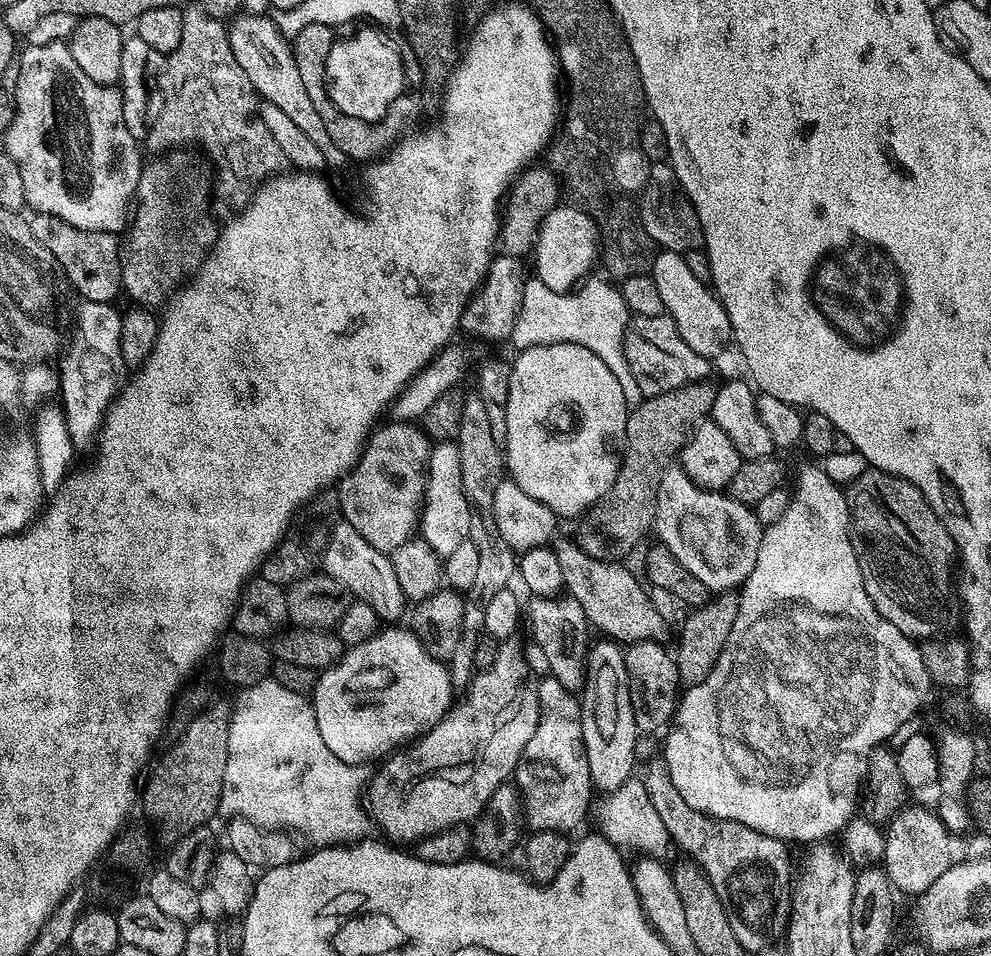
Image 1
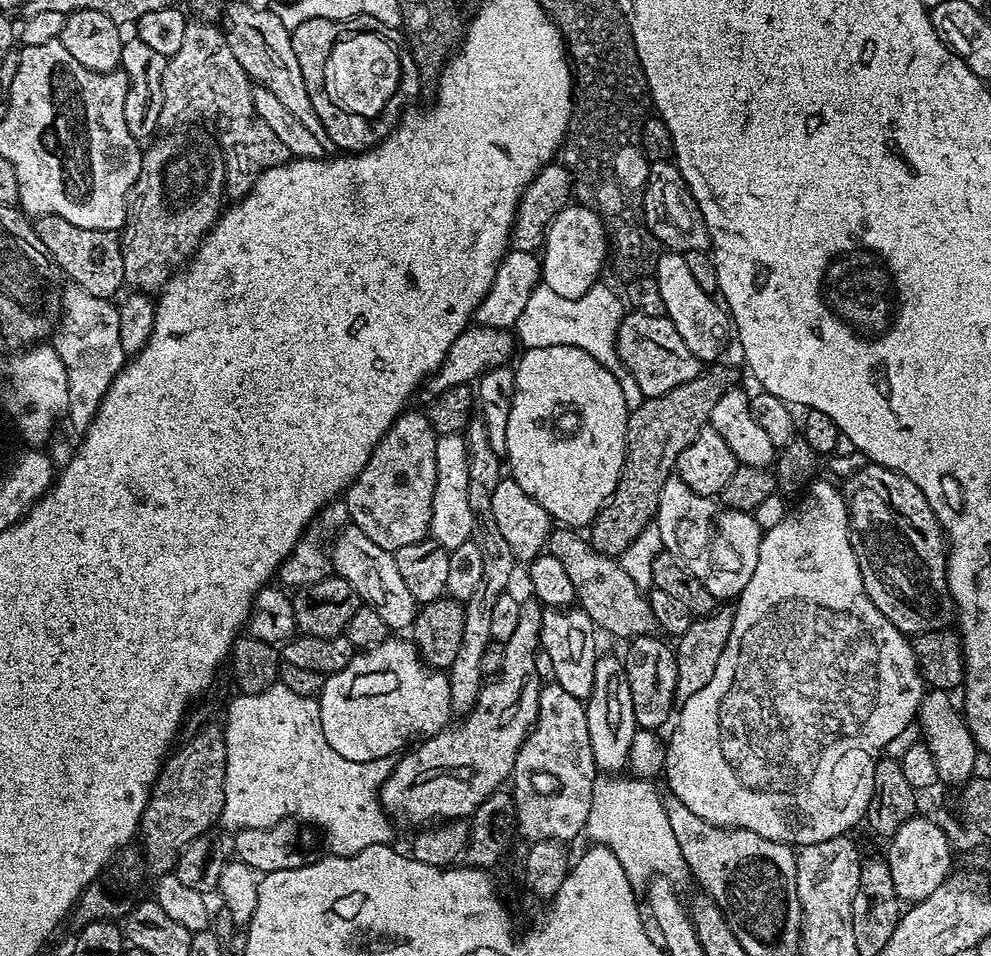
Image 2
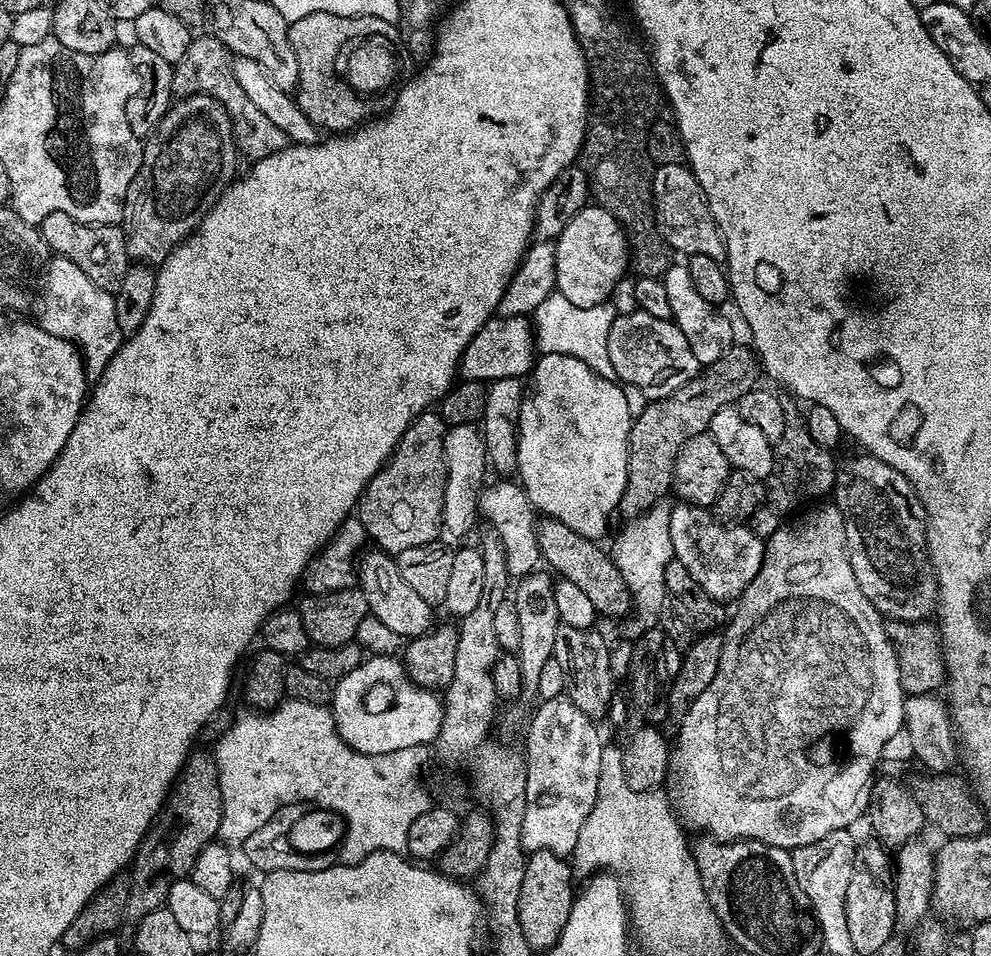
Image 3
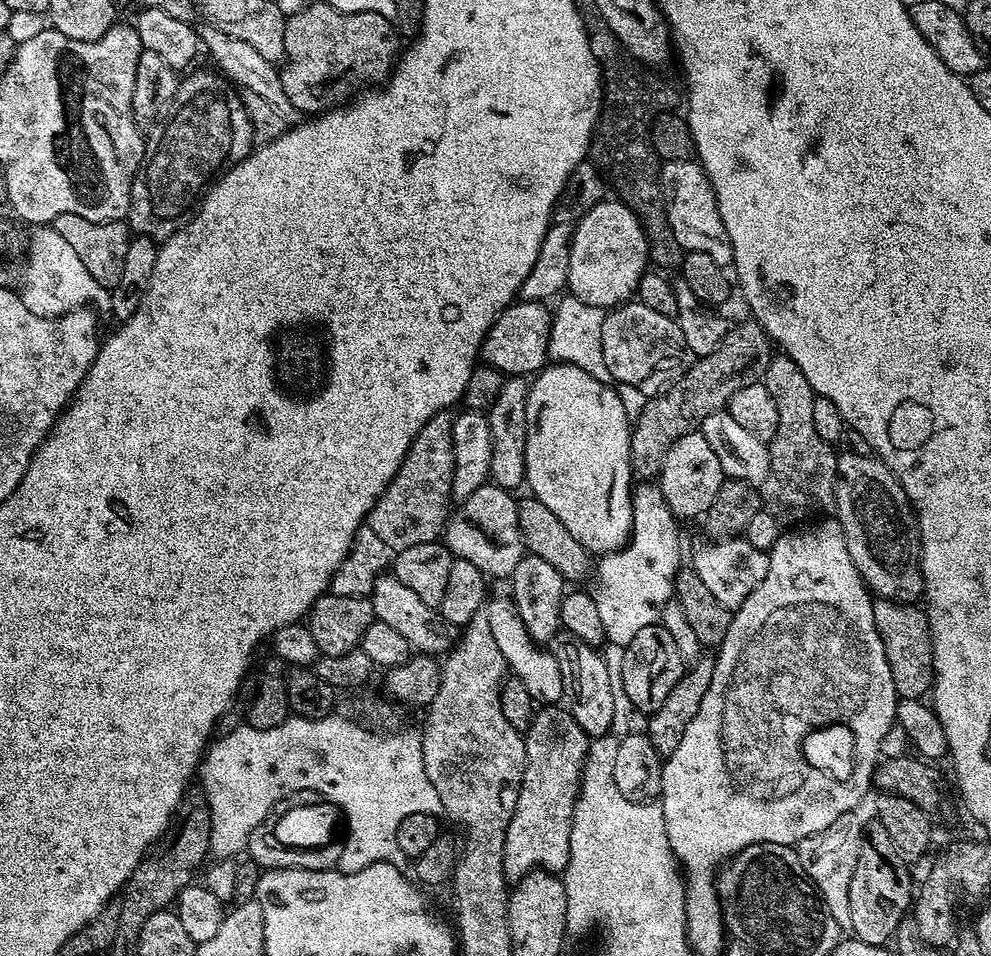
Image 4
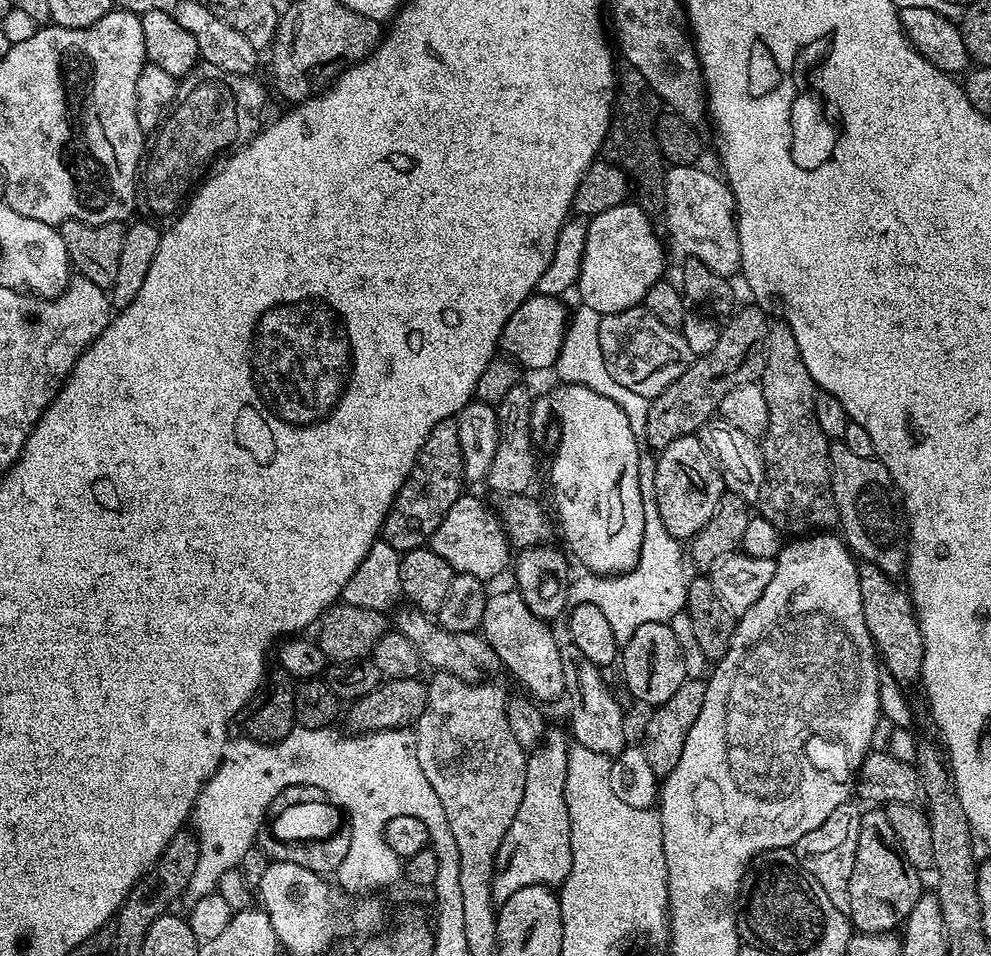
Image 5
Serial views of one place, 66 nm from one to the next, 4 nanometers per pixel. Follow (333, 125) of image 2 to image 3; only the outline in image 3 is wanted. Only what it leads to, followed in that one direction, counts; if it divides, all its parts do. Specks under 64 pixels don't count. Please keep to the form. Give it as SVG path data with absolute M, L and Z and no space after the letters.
M319 12L306 14L298 18L298 22L289 24L290 46L294 50L294 58L298 58L298 82L294 89L294 99L302 114L306 114L306 118L310 118L317 129L324 131L325 128L328 134L359 125L360 106L354 98L328 98L332 94L332 60L336 54L356 54L362 48L393 48L394 42L399 41L401 36L401 29L396 24L373 16L339 16Z

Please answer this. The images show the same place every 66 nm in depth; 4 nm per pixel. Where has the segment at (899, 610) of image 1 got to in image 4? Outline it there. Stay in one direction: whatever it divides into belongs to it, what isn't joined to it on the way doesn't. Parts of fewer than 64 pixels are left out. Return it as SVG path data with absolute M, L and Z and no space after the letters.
M840 452L836 457L836 511L835 519L844 531L850 558L860 571L869 592L882 600L894 600L897 604L913 604L924 595L924 579L920 573L920 527L916 524L916 512L908 501L908 495L900 479L875 455L863 456L860 452Z

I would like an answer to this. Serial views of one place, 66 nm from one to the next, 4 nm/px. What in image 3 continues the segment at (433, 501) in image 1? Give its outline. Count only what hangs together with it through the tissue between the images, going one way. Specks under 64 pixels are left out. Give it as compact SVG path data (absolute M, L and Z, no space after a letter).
M453 424L444 433L444 461L446 462L446 494L442 498L440 530L443 543L456 546L478 520L480 489L485 483L488 455L484 449L484 433L476 424Z

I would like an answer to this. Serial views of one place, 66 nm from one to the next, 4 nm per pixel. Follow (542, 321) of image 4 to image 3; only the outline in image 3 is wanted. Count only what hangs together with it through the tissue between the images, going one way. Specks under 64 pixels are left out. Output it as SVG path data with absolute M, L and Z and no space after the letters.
M501 316L487 320L470 338L460 356L459 375L466 380L491 382L498 378L524 378L534 363L534 324L528 316Z

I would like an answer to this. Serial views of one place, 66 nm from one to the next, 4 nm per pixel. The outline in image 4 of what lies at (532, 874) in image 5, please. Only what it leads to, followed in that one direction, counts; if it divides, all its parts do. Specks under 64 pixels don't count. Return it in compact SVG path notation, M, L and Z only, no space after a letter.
M564 706L541 707L533 715L523 737L526 766L518 806L514 818L510 818L504 847L504 876L509 882L537 870L563 873L570 858L570 830L590 743L582 726L574 722L572 713Z

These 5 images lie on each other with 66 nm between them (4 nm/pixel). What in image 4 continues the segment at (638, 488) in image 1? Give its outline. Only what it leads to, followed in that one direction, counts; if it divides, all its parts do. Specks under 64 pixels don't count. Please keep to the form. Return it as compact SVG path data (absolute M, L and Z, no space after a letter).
M745 319L745 324L733 323L726 338L714 354L693 359L691 366L680 379L668 385L663 392L645 399L644 409L632 424L630 458L633 477L651 481L659 477L664 455L686 434L697 431L710 418L721 411L738 390L763 381L774 355L774 345L764 332L764 327L755 320Z

